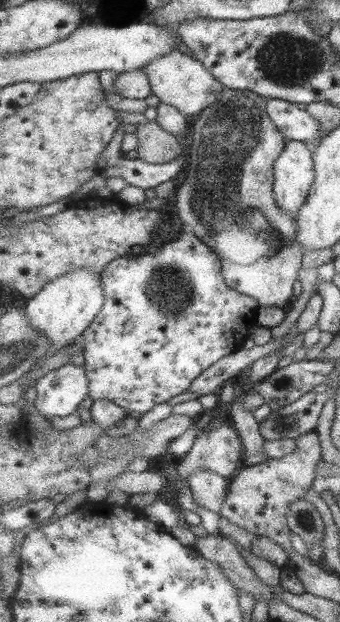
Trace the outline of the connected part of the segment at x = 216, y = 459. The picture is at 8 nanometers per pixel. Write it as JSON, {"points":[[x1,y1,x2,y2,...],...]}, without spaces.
{"points":[[230,420,216,430,199,436,194,449,181,460,178,479,190,478,199,469,215,471,234,481,244,468,245,443]]}

